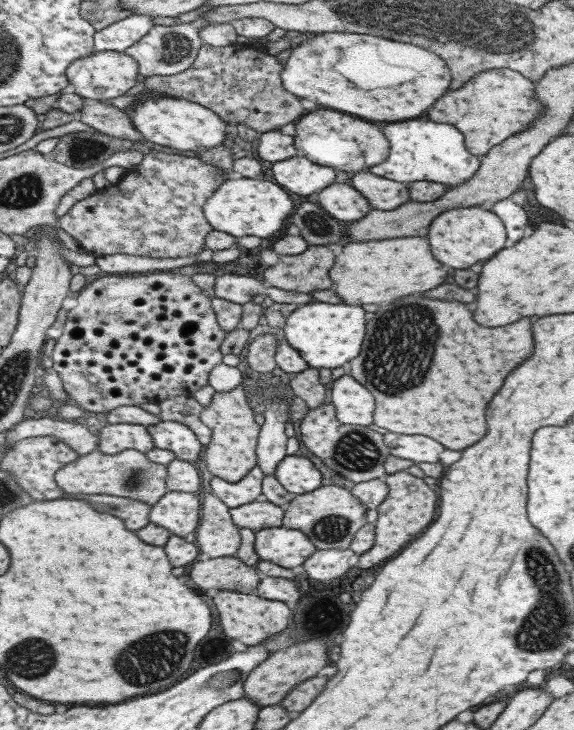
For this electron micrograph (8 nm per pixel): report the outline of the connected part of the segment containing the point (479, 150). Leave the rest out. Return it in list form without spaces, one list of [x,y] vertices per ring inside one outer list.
[[[483,70],[471,76],[459,90],[445,92],[441,98],[437,98],[423,116],[431,122],[447,122],[455,126],[463,134],[467,152],[481,158],[507,136],[526,130],[539,113],[545,113],[545,106],[541,108],[541,102],[531,96],[533,84],[513,70]]]

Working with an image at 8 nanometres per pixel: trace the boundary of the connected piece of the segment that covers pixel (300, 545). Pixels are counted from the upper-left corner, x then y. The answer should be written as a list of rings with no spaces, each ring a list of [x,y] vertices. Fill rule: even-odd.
[[[273,527],[254,531],[253,550],[261,560],[284,569],[295,568],[316,551],[306,534],[287,527]]]

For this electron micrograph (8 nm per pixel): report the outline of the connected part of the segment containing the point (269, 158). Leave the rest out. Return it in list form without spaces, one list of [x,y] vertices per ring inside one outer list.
[[[279,131],[263,132],[257,138],[257,158],[269,164],[283,161],[298,153],[293,147],[294,138],[283,136]]]

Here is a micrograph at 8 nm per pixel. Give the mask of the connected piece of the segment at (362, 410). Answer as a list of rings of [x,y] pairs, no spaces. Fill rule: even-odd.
[[[349,374],[332,381],[329,402],[334,408],[335,418],[344,425],[371,424],[373,396],[369,392]]]

